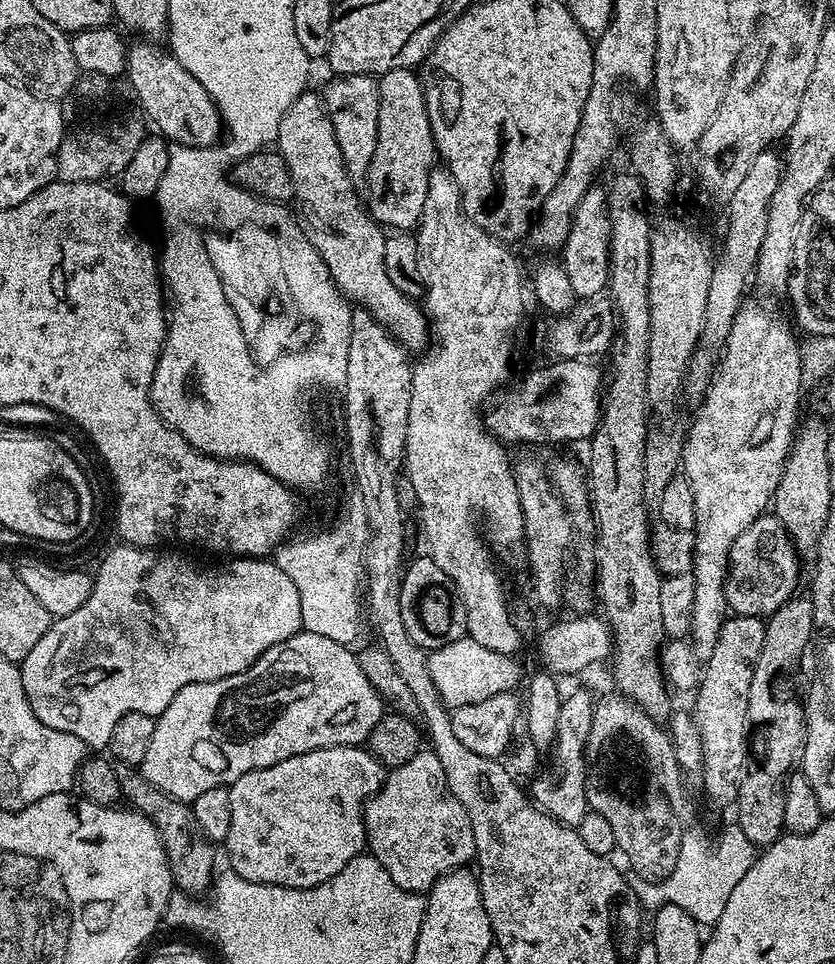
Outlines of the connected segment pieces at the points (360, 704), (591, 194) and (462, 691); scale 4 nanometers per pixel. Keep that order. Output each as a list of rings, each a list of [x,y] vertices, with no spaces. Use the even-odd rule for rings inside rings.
[[[301,630],[295,632],[290,638],[278,642],[270,650],[266,650],[250,667],[238,674],[214,682],[191,684],[182,690],[178,690],[178,694],[174,694],[174,702],[170,702],[170,706],[166,706],[164,713],[156,717],[154,739],[146,750],[146,758],[142,758],[138,767],[140,773],[146,778],[146,782],[150,782],[158,790],[170,794],[175,800],[191,802],[198,798],[198,794],[206,794],[206,790],[232,785],[235,780],[242,778],[242,774],[246,774],[250,770],[274,766],[286,758],[294,758],[298,754],[306,754],[310,750],[333,748],[339,744],[363,745],[371,731],[374,730],[374,726],[377,726],[385,713],[386,705],[384,701],[374,690],[374,686],[370,686],[366,674],[358,666],[356,652],[349,645],[334,642],[334,638],[322,638],[322,634]]]
[[[594,186],[582,198],[578,210],[572,216],[570,234],[566,238],[562,249],[562,263],[566,274],[570,278],[570,286],[574,286],[574,294],[581,301],[588,302],[601,295],[608,286],[610,270],[610,222],[606,207],[606,192],[600,186]]]
[[[466,634],[458,642],[431,649],[428,652],[428,669],[430,678],[434,678],[440,701],[455,710],[474,702],[486,702],[486,698],[494,698],[500,692],[511,693],[512,687],[520,680],[520,664],[504,652],[507,651],[474,642]]]

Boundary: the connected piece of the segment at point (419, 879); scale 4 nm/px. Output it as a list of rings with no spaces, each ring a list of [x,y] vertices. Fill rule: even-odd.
[[[421,750],[418,754],[414,754],[414,758],[410,758],[410,762],[398,765],[385,775],[384,785],[364,804],[364,839],[367,851],[375,860],[382,862],[382,866],[390,874],[390,878],[394,878],[394,882],[398,882],[398,886],[402,886],[402,890],[421,894],[431,892],[434,882],[438,882],[438,878],[442,878],[447,872],[454,872],[457,868],[465,867],[476,854],[474,830],[470,830],[470,818],[466,814],[466,810],[462,810],[462,802],[458,802],[458,798],[454,798],[454,794],[446,782],[446,774],[442,770],[442,762],[438,762],[438,758],[430,750]]]

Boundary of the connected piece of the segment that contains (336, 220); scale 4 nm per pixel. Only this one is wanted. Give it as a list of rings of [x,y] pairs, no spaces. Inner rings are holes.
[[[306,90],[292,103],[290,110],[282,114],[282,122],[278,126],[278,134],[274,141],[280,157],[290,170],[290,178],[294,178],[296,191],[294,200],[295,203],[300,203],[299,215],[302,220],[304,215],[305,220],[302,227],[308,233],[310,243],[318,250],[322,262],[326,262],[330,278],[336,284],[336,289],[343,294],[345,301],[357,300],[355,303],[366,309],[383,328],[387,328],[392,337],[403,344],[405,349],[427,349],[430,343],[430,321],[425,309],[391,282],[386,262],[383,260],[385,229],[366,211],[361,193],[360,196],[356,193],[357,185],[342,162],[342,150],[338,150],[338,138],[334,138],[334,126],[330,122],[327,110],[324,109],[323,95],[319,91],[312,91]]]

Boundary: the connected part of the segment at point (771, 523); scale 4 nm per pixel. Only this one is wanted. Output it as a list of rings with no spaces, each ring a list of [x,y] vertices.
[[[765,514],[758,519],[742,534],[738,534],[738,542],[730,550],[728,559],[728,580],[724,583],[724,593],[728,599],[729,609],[737,616],[758,616],[767,618],[783,606],[786,601],[797,595],[796,587],[800,584],[800,560],[796,545],[792,543],[788,531],[775,514]]]

